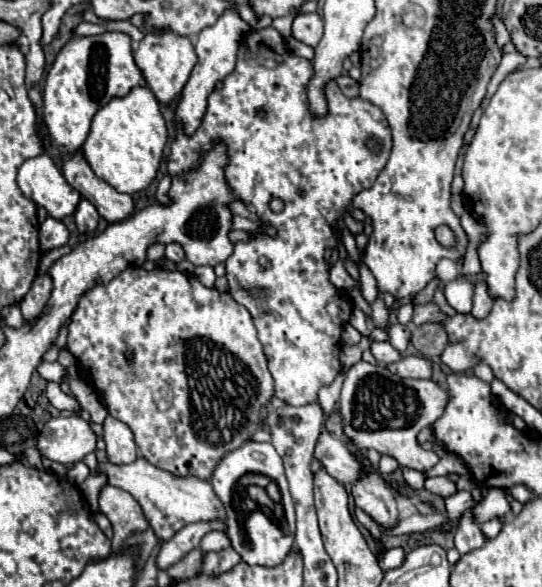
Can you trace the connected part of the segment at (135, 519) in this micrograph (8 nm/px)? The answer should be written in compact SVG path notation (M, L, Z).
M102 486L100 496L98 496L98 504L100 504L100 512L110 520L112 530L114 530L114 538L112 538L113 550L118 554L121 545L130 534L134 532L142 532L148 528L148 520L144 518L138 502L122 488L114 488L114 486Z

